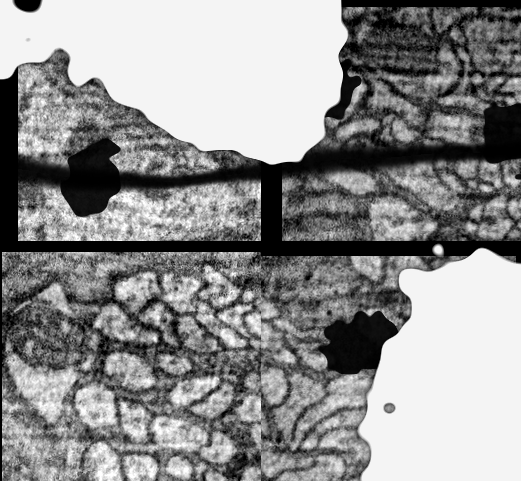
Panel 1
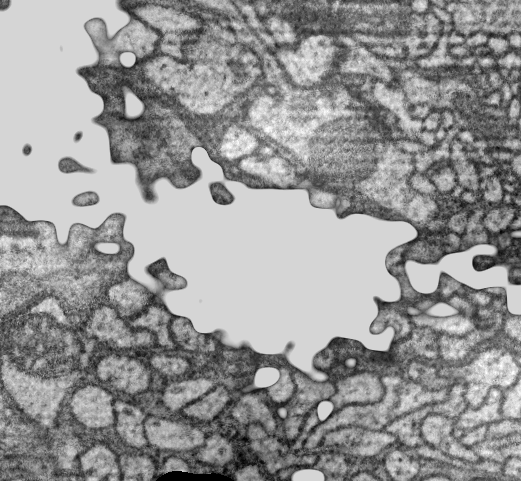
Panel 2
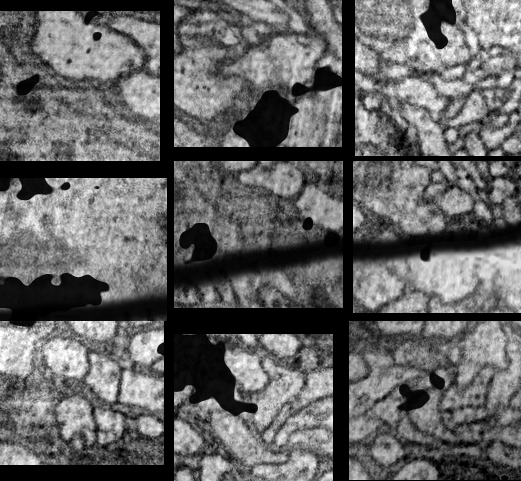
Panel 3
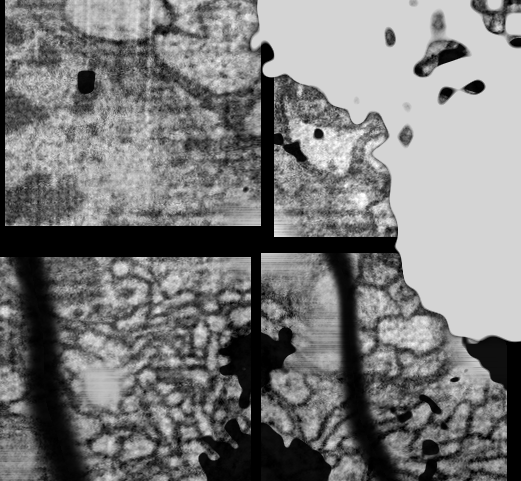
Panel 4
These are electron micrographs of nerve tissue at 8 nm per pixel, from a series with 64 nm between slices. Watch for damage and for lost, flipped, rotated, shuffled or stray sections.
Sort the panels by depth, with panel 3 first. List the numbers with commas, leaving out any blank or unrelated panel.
3, 4, 2, 1

